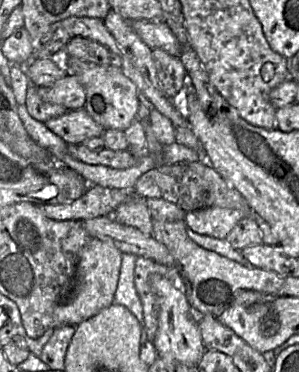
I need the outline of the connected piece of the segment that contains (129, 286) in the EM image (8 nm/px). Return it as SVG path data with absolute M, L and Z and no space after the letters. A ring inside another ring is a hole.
M123 253L118 285L114 297L114 304L123 305L137 318L143 327L145 339L152 341L154 336L148 336L144 327L143 306L135 288L135 264L137 256Z

